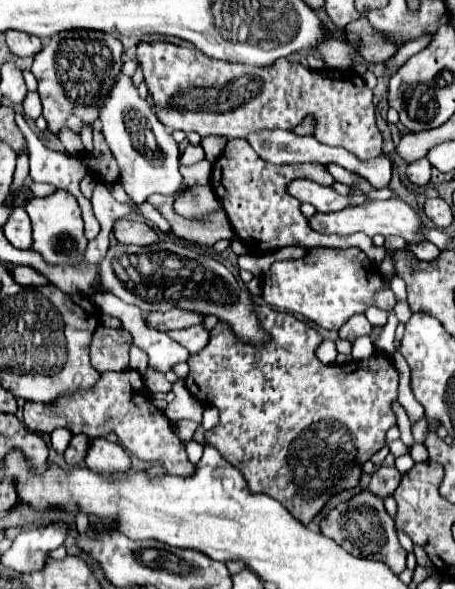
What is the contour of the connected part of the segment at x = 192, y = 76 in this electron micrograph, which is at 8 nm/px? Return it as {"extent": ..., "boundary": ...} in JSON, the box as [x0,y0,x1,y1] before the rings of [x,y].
{"extent":[136,41,382,159],"boundary":[[[140,41],[136,61],[142,67],[156,117],[166,127],[186,133],[196,131],[202,137],[248,137],[254,131],[294,131],[306,117],[312,117],[312,135],[320,143],[344,147],[362,159],[382,153],[382,135],[374,121],[372,91],[354,71],[350,79],[340,69],[312,71],[288,59],[278,59],[266,67],[236,65],[166,41]]]}

